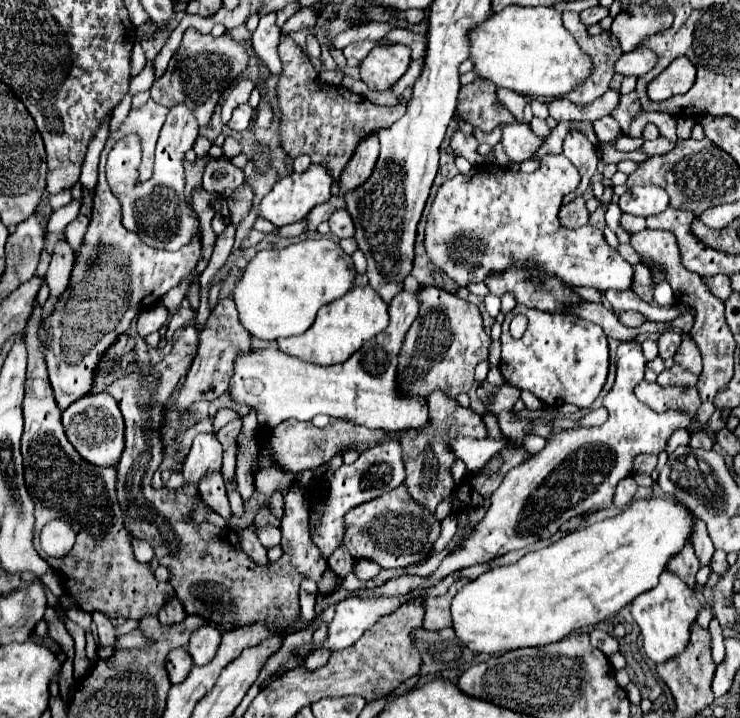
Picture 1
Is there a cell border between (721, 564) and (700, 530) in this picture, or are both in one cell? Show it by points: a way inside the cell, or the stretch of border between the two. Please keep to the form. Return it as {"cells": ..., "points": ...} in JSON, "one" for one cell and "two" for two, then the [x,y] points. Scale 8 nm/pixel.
{"cells":"two","points":[[709,566],[711,564],[712,556],[714,555],[715,549]]}

